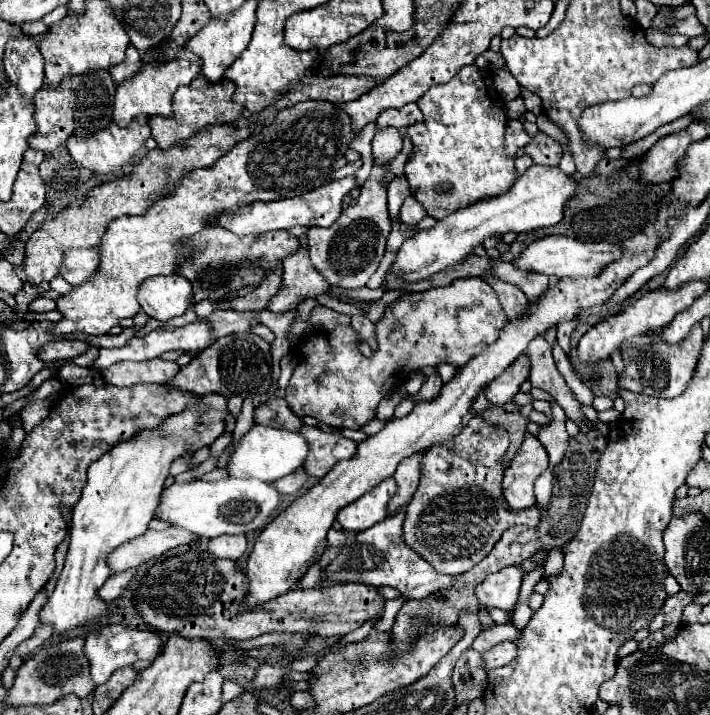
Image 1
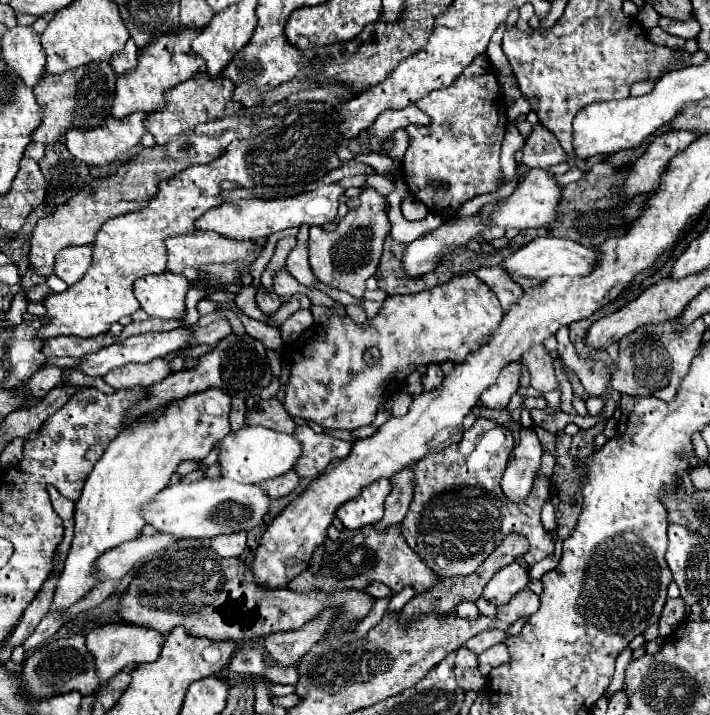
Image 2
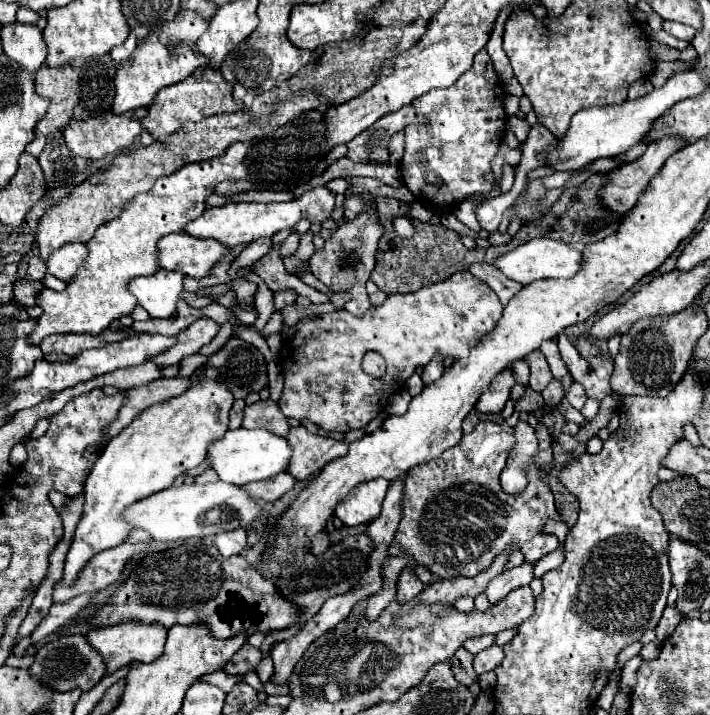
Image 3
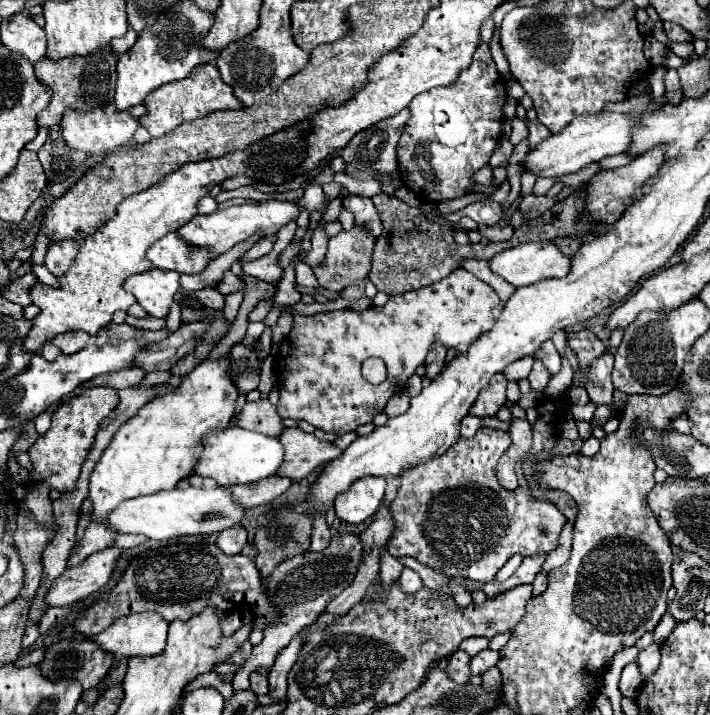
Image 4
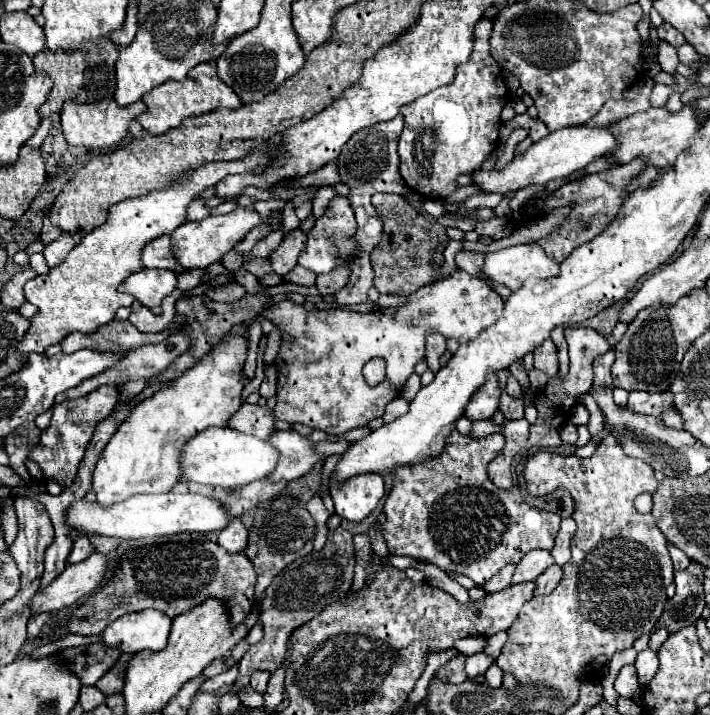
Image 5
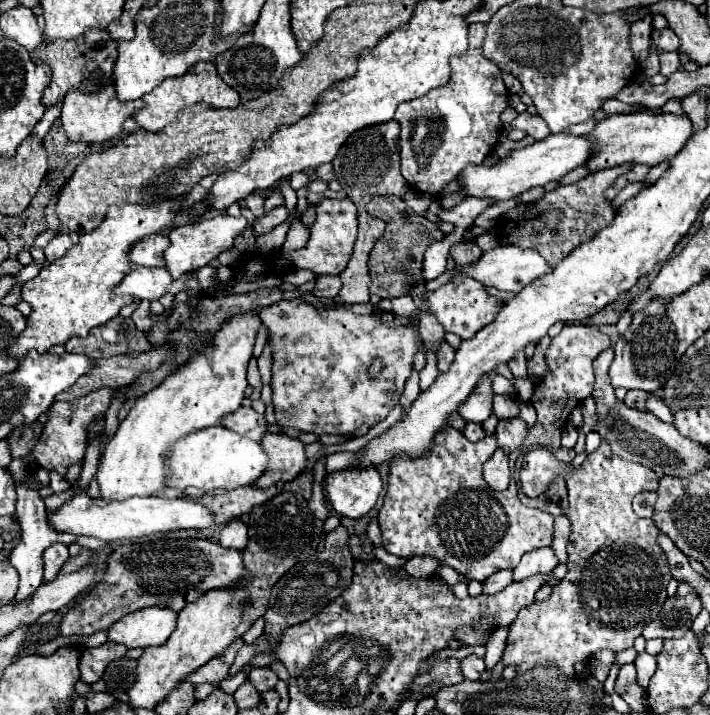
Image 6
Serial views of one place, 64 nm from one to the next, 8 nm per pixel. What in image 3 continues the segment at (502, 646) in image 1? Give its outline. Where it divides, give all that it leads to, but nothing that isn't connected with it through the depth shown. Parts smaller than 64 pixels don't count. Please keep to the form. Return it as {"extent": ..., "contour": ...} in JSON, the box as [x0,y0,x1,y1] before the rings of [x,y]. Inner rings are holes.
{"extent":[474,646,504,674],"contour":[[[490,646],[486,650],[482,650],[480,654],[474,656],[474,670],[476,674],[484,674],[494,670],[504,658],[504,650],[500,646]]]}

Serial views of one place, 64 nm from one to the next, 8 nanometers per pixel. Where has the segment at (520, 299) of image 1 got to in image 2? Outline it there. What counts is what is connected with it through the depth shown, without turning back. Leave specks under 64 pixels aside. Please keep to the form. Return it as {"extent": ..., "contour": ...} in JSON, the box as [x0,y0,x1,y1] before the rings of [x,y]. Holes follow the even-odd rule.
{"extent":[474,266,524,310],"contour":[[[480,266],[474,270],[474,274],[494,290],[504,310],[508,310],[510,304],[520,298],[520,294],[524,294],[520,284],[512,282],[512,278],[500,266]]]}

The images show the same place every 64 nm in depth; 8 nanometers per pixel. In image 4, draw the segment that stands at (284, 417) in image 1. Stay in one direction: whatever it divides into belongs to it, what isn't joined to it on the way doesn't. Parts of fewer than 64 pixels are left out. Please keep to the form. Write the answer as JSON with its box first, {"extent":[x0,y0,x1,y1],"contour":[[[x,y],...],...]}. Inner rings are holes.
{"extent":[240,400,284,436],"contour":[[[268,400],[246,402],[246,406],[240,410],[240,428],[254,430],[264,436],[280,436],[284,430],[282,418]]]}

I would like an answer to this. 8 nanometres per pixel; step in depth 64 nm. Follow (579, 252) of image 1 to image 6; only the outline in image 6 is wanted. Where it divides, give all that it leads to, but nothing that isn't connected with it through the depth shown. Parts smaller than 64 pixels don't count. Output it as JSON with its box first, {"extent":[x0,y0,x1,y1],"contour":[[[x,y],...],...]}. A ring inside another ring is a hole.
{"extent":[454,246,552,292],"contour":[[[518,246],[492,248],[492,250],[484,252],[478,262],[468,264],[468,266],[456,266],[456,270],[454,270],[454,274],[470,276],[470,278],[482,282],[486,288],[494,286],[494,288],[506,290],[506,292],[520,292],[526,284],[530,284],[532,280],[536,280],[544,274],[550,274],[550,272],[552,272],[552,268],[548,266],[548,262],[544,262],[544,258],[536,250],[518,248]]]}

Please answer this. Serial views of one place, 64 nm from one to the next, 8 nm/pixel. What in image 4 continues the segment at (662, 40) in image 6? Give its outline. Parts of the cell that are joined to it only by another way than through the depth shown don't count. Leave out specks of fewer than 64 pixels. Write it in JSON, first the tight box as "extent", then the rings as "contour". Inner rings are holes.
{"extent":[664,22,690,42],"contour":[[[664,22],[664,32],[670,38],[670,42],[690,42],[690,34],[684,32],[682,26],[676,26],[672,22]]]}

